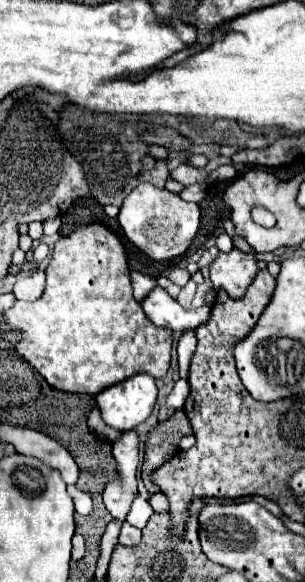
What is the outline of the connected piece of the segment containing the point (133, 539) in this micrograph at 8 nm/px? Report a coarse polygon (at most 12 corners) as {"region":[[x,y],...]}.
{"region":[[122,523],[120,543],[138,545],[140,529]]}

